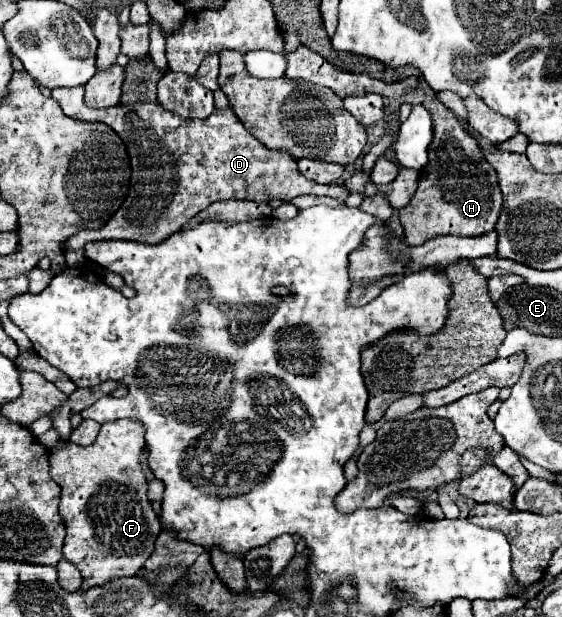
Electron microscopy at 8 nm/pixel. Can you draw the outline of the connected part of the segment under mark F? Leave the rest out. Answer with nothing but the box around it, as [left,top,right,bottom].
[50,419,162,589]

